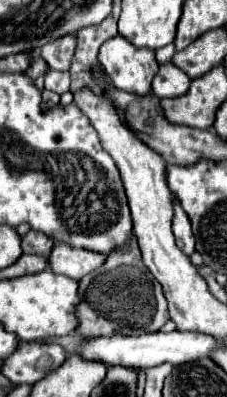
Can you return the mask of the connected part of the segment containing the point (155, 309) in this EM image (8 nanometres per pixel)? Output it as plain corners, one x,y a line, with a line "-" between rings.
136,237
124,245
110,251
106,263
94,273
80,279
78,287
80,305
78,305
78,333
84,339
104,337
104,335
134,335
134,333
152,333
160,331
162,325
170,319
168,305
162,295
162,287
142,263

